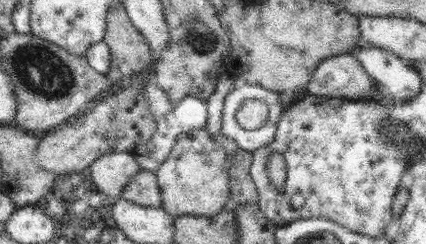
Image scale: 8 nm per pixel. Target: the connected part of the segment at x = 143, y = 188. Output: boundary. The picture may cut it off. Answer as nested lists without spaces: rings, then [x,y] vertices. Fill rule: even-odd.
[[[141,169],[126,185],[120,199],[146,207],[161,207],[162,196],[155,172]]]

